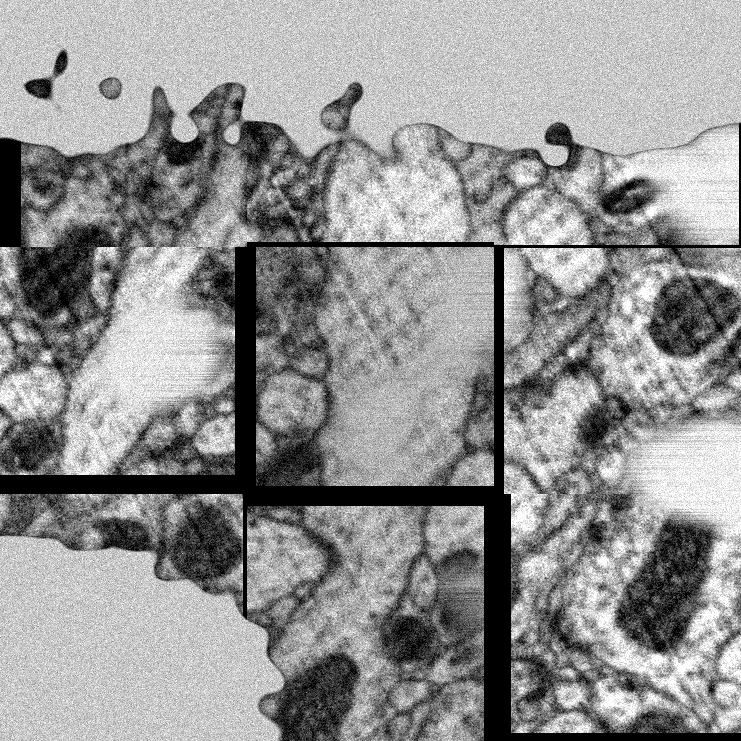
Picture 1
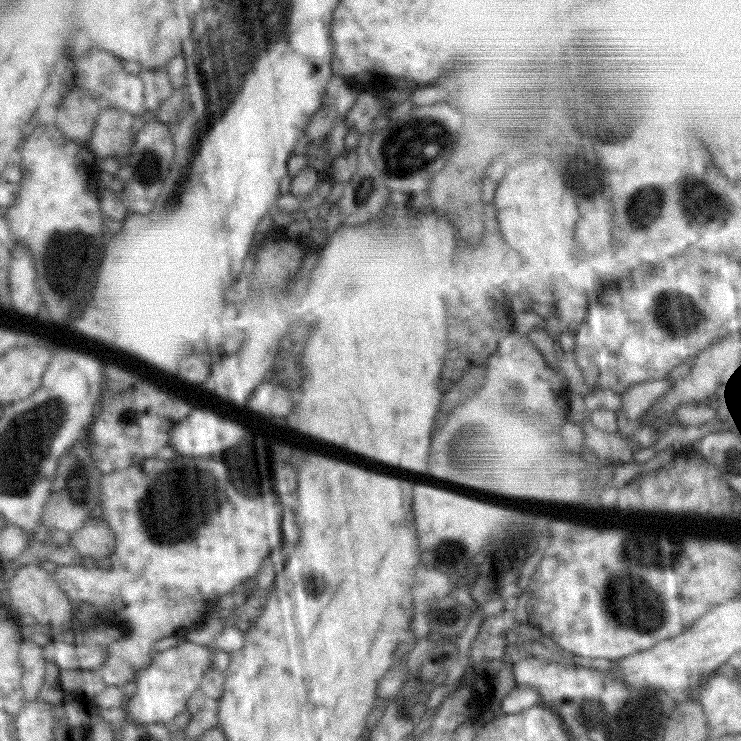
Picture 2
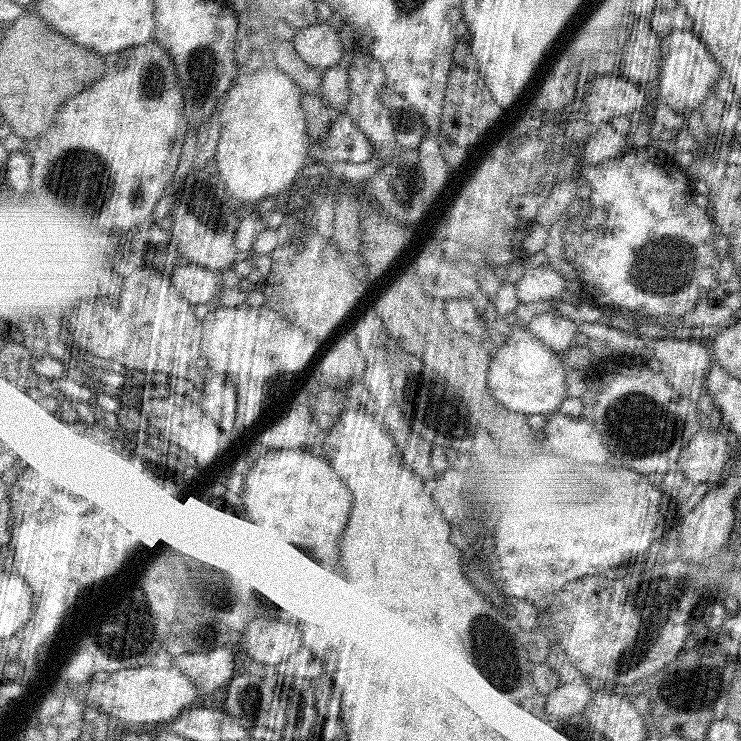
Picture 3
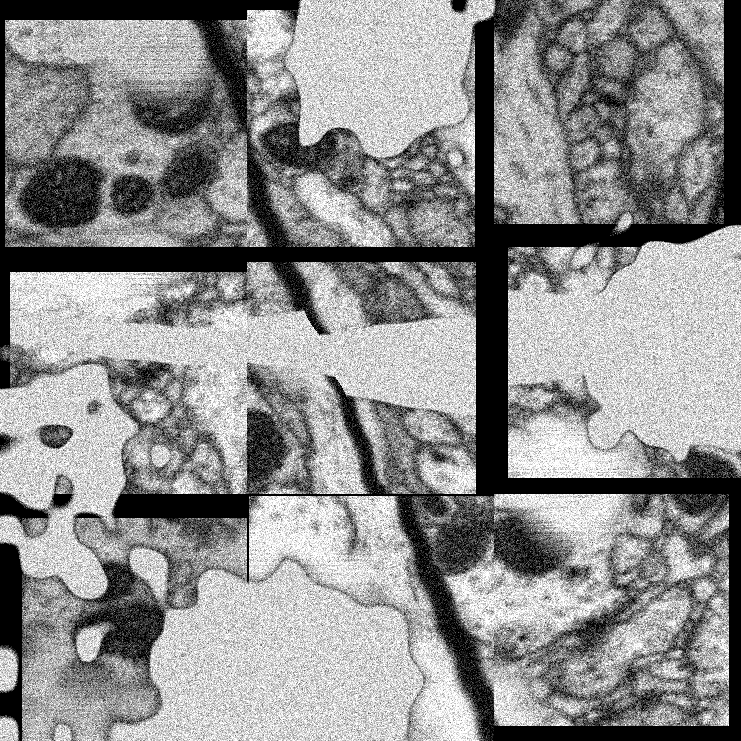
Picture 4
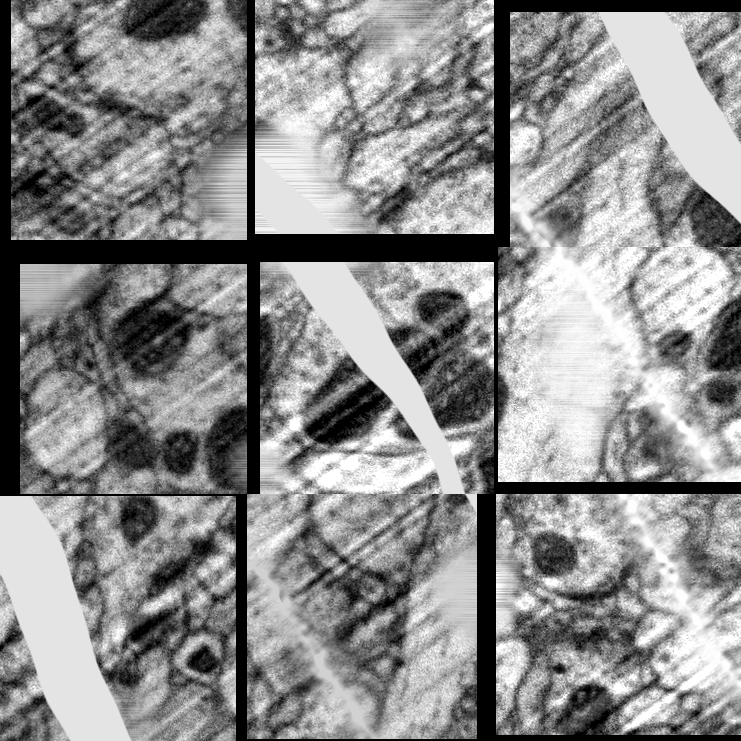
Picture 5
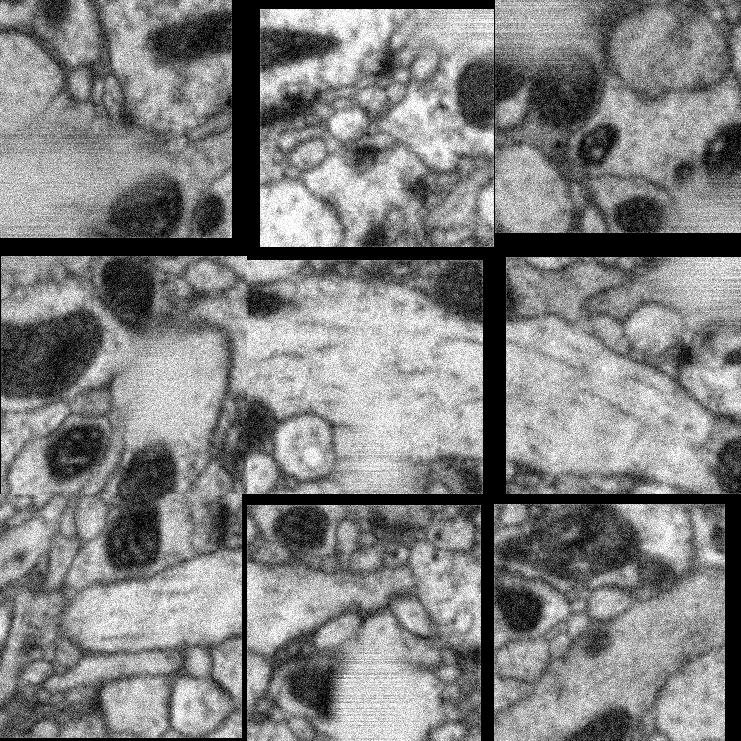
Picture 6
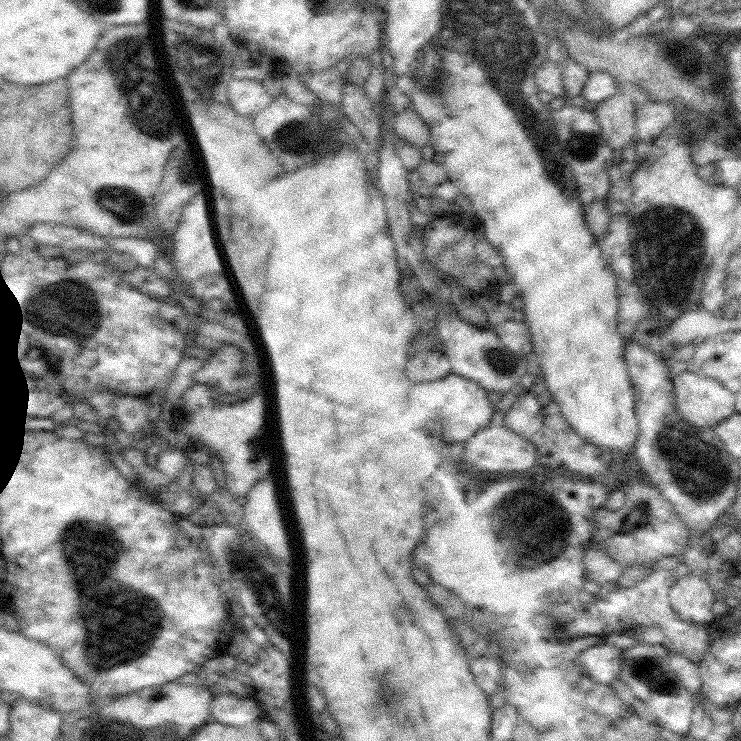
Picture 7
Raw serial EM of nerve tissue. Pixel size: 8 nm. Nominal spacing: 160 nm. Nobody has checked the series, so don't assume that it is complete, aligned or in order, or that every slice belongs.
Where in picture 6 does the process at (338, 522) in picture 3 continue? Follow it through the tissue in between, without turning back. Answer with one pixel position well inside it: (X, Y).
(280, 232)

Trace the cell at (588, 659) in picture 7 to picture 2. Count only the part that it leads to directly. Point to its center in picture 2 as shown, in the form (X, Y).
(66, 657)

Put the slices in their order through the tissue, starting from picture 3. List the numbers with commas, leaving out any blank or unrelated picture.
3, 5, 4, 2, 7, 1, 6

